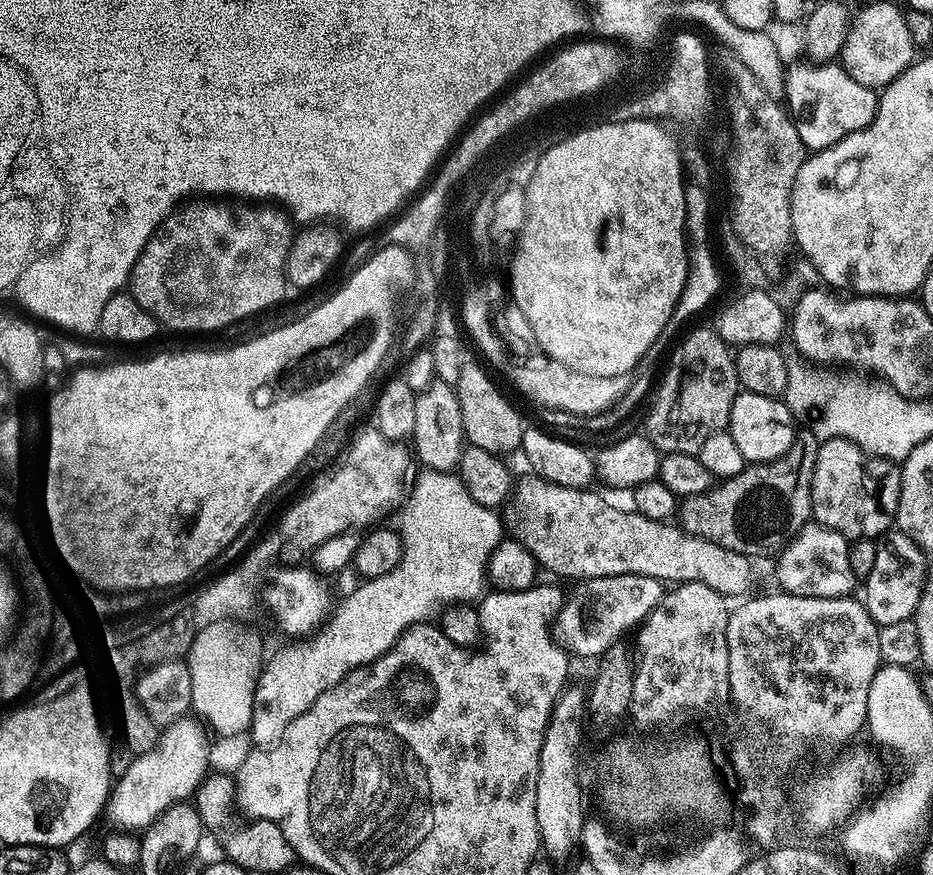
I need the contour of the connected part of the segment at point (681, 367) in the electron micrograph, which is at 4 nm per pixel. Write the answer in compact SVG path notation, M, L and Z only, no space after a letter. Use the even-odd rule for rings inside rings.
M708 326L694 329L673 352L671 349L667 364L662 379L655 385L652 409L644 420L643 431L662 454L677 452L695 456L706 438L728 427L734 398L742 391L736 373L736 358L715 327Z

